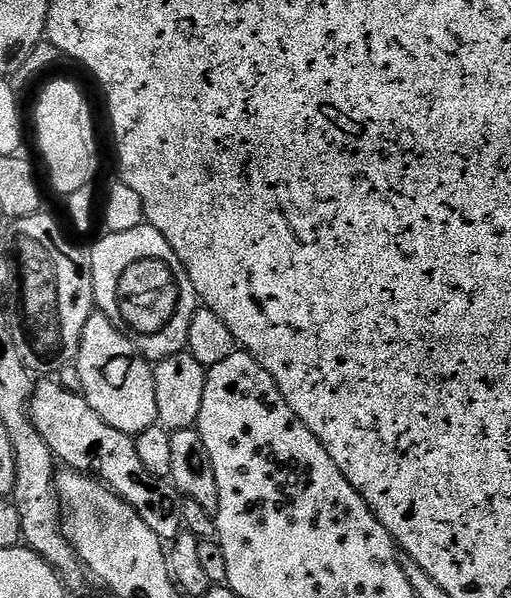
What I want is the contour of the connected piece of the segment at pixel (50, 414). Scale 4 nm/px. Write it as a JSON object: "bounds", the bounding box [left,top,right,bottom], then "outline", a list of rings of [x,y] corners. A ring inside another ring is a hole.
{"bounds":[30,380,184,544],"outline":[[[42,380],[35,385],[30,397],[30,419],[44,436],[44,444],[54,453],[55,459],[63,467],[79,470],[105,482],[115,494],[120,495],[148,524],[150,531],[169,544],[183,533],[184,519],[182,502],[173,485],[152,475],[140,464],[140,456],[136,456],[134,438],[124,432],[116,432],[94,411],[81,393],[65,390],[57,386],[54,380]]]}

